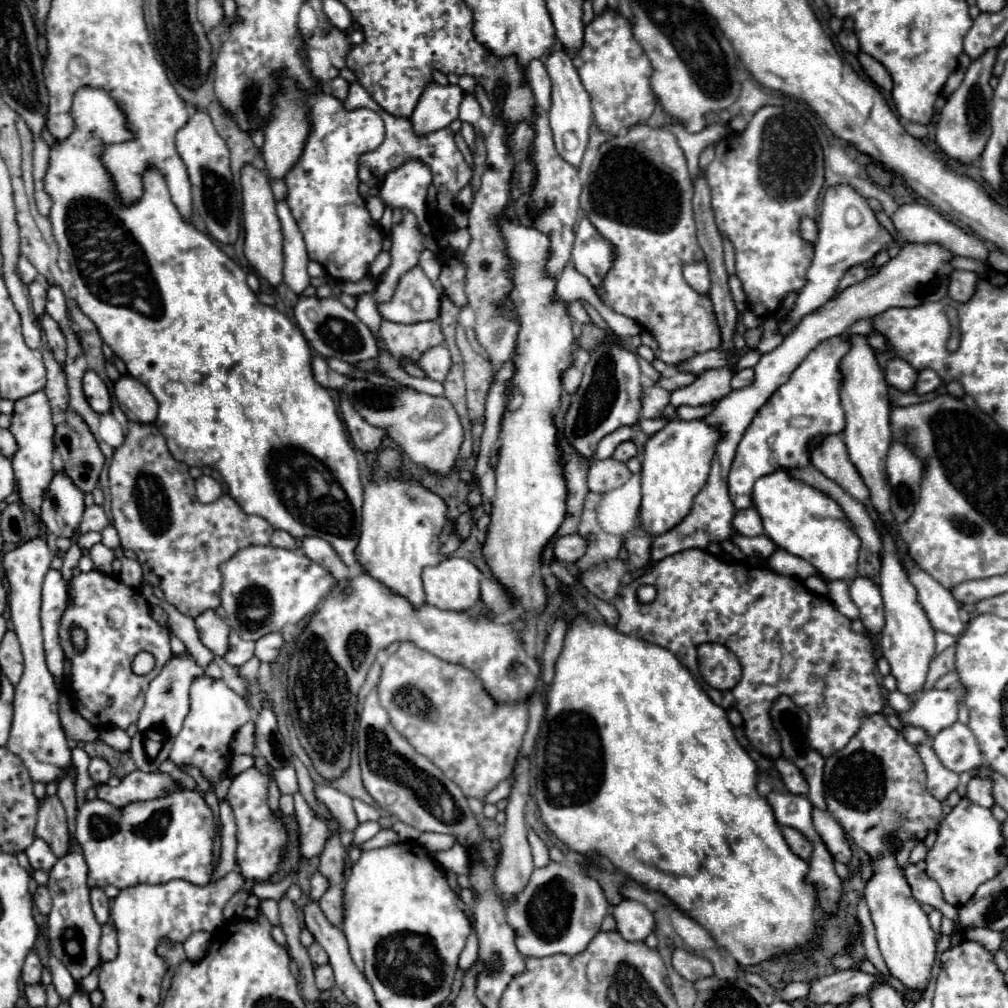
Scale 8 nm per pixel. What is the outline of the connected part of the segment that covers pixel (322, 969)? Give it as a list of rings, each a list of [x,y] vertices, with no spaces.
[[[330,964],[316,966],[314,976],[316,976],[316,988],[318,990],[328,990],[328,988],[334,986],[334,974],[332,974],[332,966]]]

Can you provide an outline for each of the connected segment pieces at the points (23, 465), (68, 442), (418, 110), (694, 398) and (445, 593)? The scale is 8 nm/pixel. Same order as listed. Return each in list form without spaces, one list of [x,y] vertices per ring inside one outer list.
[[[38,390],[30,396],[24,396],[14,402],[14,414],[12,424],[8,428],[12,436],[18,442],[18,450],[12,456],[14,462],[14,474],[16,482],[20,486],[20,496],[26,506],[32,508],[32,512],[40,512],[40,494],[44,492],[44,486],[52,480],[54,468],[52,468],[52,450],[54,450],[54,426],[52,426],[52,414],[48,406],[48,398],[44,390]]]
[[[68,410],[66,424],[56,430],[56,446],[62,454],[66,474],[84,492],[92,492],[98,484],[98,474],[104,466],[104,456],[82,418]]]
[[[436,82],[426,86],[410,118],[416,136],[428,136],[442,128],[448,128],[450,122],[458,118],[458,106],[462,98],[464,92],[460,86],[440,86]]]
[[[732,368],[708,370],[692,386],[684,386],[680,390],[674,390],[670,394],[670,404],[674,408],[678,408],[682,404],[702,406],[702,404],[720,400],[732,392],[730,378],[732,378]]]
[[[448,556],[438,566],[422,572],[426,602],[440,610],[468,610],[480,598],[480,576],[480,570],[470,560]]]

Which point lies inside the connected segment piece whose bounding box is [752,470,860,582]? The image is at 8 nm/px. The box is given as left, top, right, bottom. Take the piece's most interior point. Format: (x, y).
(796, 517)

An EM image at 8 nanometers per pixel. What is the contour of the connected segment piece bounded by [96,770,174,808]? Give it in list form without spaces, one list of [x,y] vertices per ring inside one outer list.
[[[134,770],[132,774],[124,776],[116,788],[108,784],[96,784],[96,796],[120,808],[128,802],[158,798],[160,794],[166,794],[170,788],[174,788],[174,780],[168,774],[146,774],[142,770]]]

